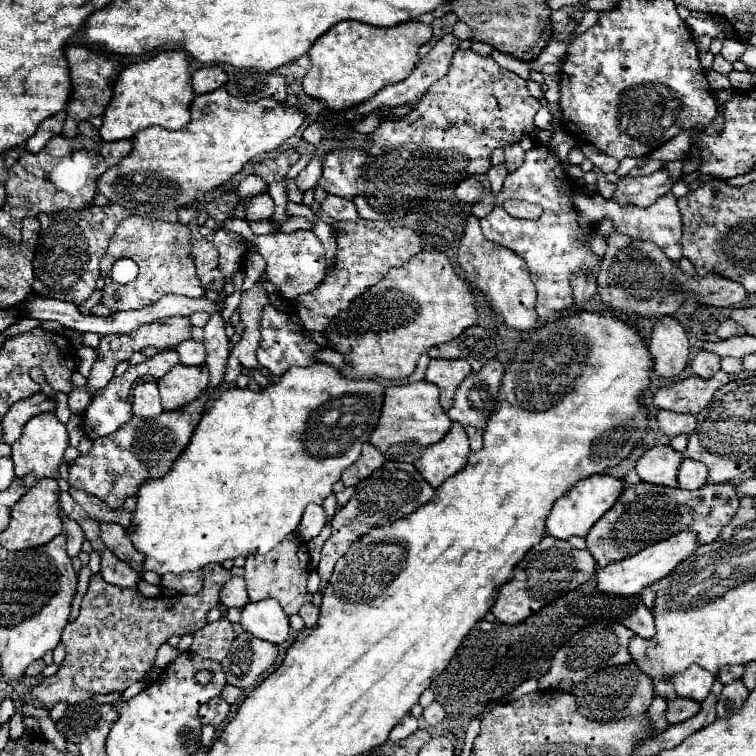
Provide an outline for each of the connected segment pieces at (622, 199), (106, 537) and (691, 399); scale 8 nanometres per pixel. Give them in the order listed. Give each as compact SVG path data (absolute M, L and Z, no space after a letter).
M660 169L646 177L624 177L622 181L616 183L614 199L620 205L636 203L640 207L648 207L658 197L668 193L672 189L672 185L674 185L674 181L666 169Z
M100 523L100 539L104 541L104 545L122 561L130 563L130 567L134 571L142 571L142 561L144 561L144 555L138 553L130 539L126 537L124 529L116 523Z
M718 371L712 379L686 377L680 381L664 381L654 393L654 405L660 409L670 409L676 413L700 413L714 391L726 385L730 377L724 371Z

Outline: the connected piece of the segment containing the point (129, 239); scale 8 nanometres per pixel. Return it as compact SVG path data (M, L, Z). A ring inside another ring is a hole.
M132 215L120 221L116 233L110 239L110 247L99 265L102 275L108 279L100 303L112 311L130 311L130 309L142 309L154 305L160 297L168 293L184 295L184 297L204 297L204 287L198 281L196 267L190 255L192 241L194 241L192 231L180 223L156 221L152 217L142 217L142 215ZM123 257L133 259L140 267L138 277L126 285L110 281L113 264ZM114 295L118 295L118 299L114 299Z

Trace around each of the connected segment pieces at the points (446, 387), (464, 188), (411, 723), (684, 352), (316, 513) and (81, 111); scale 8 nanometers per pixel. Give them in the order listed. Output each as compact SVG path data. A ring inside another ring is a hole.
M430 359L424 381L438 385L440 405L444 411L450 411L450 405L454 405L454 391L468 373L470 373L470 365L464 359L456 359L456 361Z
M468 177L468 179L462 181L462 185L458 185L458 189L456 189L458 199L464 201L464 203L476 203L476 201L480 201L482 193L484 193L484 185L482 185L482 181L478 181L476 177Z
M406 715L392 731L390 731L390 741L402 741L410 737L418 729L418 721L412 715Z
M670 315L660 317L652 327L648 351L658 375L666 379L676 377L690 361L688 337L682 323Z
M316 503L308 505L306 511L304 511L304 515L302 515L300 527L296 529L296 535L302 541L310 541L312 537L316 537L322 531L322 527L326 525L326 521L328 521L328 515L326 515L324 507L320 507Z
M70 45L66 47L66 61L70 69L70 81L72 81L72 97L66 105L66 125L62 127L64 137L76 137L78 135L78 123L86 121L92 115L102 115L104 107L110 103L112 97L112 77L118 75L120 65L116 61L108 61L102 55L94 53L92 49Z

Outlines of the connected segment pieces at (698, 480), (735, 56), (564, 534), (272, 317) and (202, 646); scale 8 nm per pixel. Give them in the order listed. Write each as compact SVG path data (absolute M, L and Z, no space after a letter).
M686 457L678 469L678 487L692 491L706 483L708 483L706 465L702 465L702 461L694 461L694 459Z
M724 41L724 47L722 47L722 55L724 55L724 59L728 59L730 63L734 63L734 61L740 61L740 57L744 55L744 45L740 43L740 41Z
M592 475L588 479L582 479L554 503L554 507L546 519L546 533L556 539L570 539L572 535L586 537L590 527L614 505L614 501L622 493L622 489L624 489L624 483L610 475Z
M268 305L262 313L262 337L260 337L260 347L258 347L258 363L260 367L268 369L270 373L274 375L282 375L286 373L290 367L294 365L300 365L300 367L308 367L308 365L314 365L314 363L320 363L316 359L316 353L320 351L322 347L310 337L304 333L302 325L294 323L290 319L290 315L286 315L284 311L278 311L274 309L272 305Z
M218 603L217 607L222 611L223 618L198 629L190 645L192 653L198 653L200 657L212 661L222 661L228 655L230 645L234 641L234 625L228 621L228 609L222 603Z

